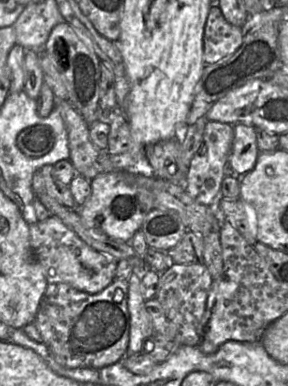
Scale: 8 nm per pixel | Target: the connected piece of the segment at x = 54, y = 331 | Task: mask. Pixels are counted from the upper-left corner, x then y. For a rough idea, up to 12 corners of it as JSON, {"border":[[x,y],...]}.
{"border":[[128,282],[48,284],[34,319],[57,363],[122,362]]}

